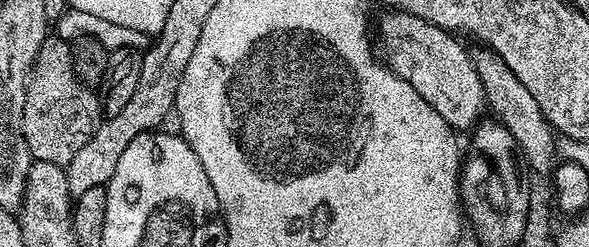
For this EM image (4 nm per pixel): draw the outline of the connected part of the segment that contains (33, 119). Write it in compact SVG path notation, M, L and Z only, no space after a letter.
M59 37L44 39L28 77L26 105L22 113L22 133L33 160L50 161L67 168L74 153L94 137L101 122L101 96L74 73L71 42Z

